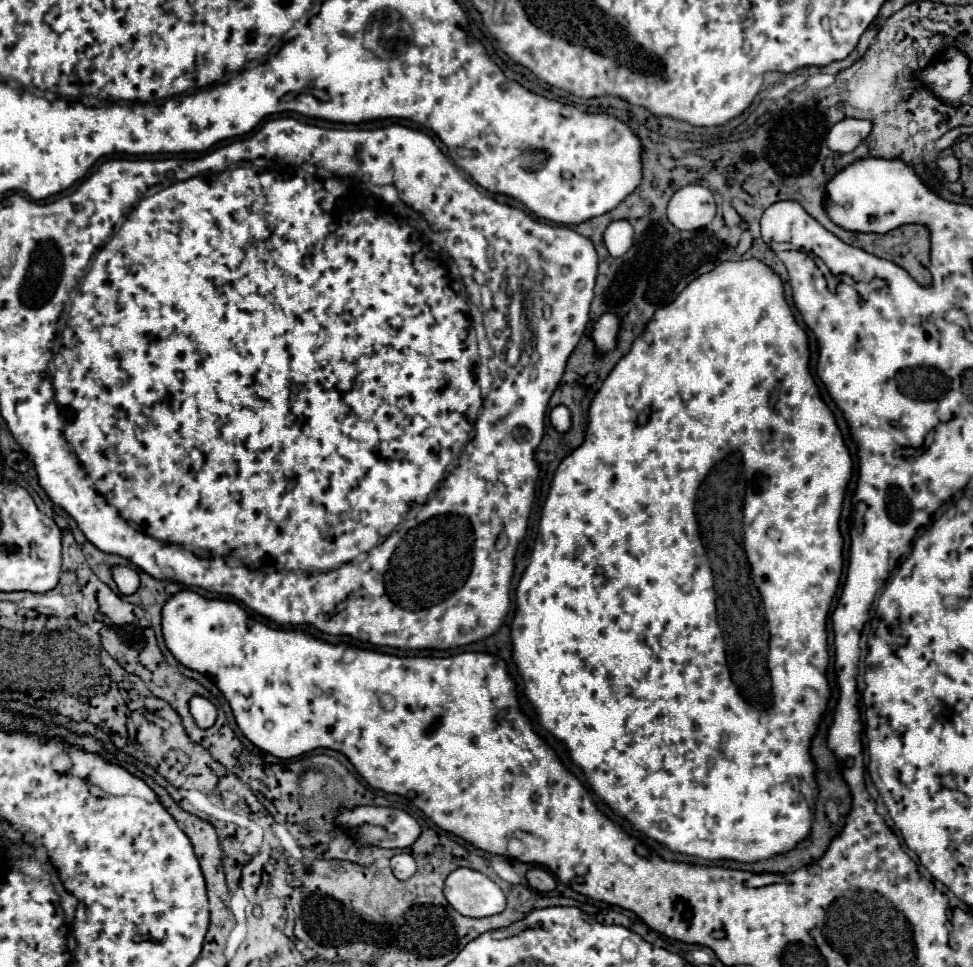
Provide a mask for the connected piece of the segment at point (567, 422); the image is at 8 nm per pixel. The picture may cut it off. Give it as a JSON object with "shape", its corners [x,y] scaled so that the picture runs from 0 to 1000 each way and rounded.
{"shape":[[[568,422],[564,428],[564,434],[570,441],[570,445],[577,449],[587,445],[587,428],[583,422]]]}

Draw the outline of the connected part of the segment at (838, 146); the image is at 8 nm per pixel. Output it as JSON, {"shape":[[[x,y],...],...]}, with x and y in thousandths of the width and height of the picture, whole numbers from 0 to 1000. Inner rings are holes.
{"shape":[[[865,124],[852,134],[850,150],[858,157],[873,158],[893,141],[895,132],[895,124]]]}

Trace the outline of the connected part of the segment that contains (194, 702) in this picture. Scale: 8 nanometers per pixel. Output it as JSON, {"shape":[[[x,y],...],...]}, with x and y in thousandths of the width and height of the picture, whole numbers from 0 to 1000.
{"shape":[[[198,720],[194,724],[194,732],[196,732],[196,738],[198,738],[198,743],[200,743],[205,753],[215,753],[215,751],[221,749],[223,734],[221,734],[221,730],[213,722]]]}

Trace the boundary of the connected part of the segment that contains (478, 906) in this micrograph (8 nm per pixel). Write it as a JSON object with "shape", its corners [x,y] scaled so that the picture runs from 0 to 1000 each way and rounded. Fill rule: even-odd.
{"shape":[[[472,898],[459,906],[457,929],[482,949],[498,949],[519,941],[517,920],[498,904],[482,898]]]}

